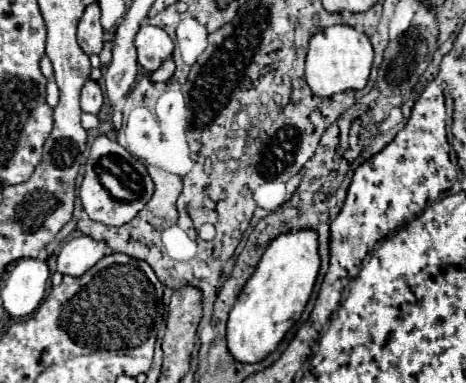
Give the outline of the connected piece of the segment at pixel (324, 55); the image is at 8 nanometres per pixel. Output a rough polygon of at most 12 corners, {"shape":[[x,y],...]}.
{"shape":[[332,25],[312,35],[306,83],[318,97],[364,89],[366,33]]}

